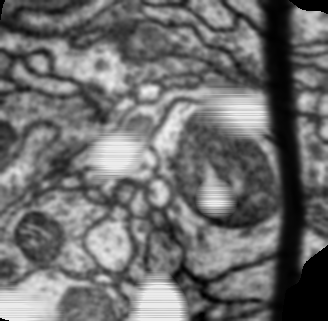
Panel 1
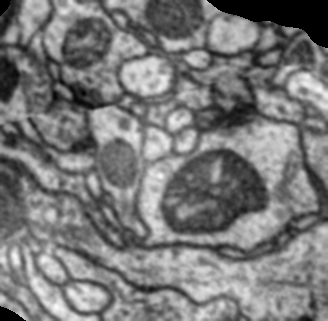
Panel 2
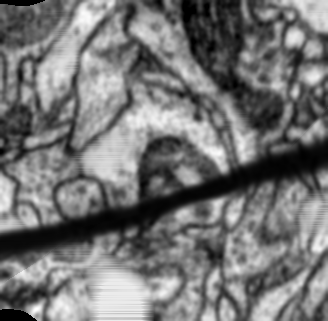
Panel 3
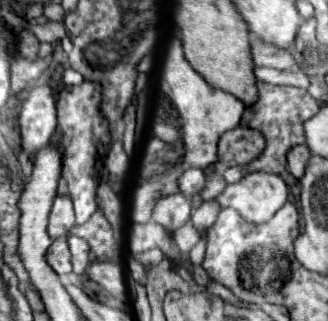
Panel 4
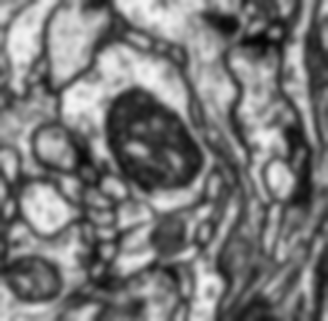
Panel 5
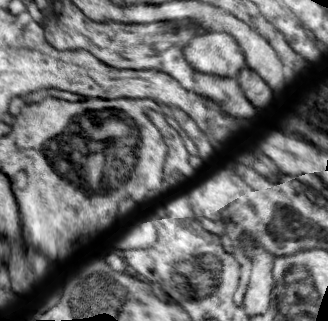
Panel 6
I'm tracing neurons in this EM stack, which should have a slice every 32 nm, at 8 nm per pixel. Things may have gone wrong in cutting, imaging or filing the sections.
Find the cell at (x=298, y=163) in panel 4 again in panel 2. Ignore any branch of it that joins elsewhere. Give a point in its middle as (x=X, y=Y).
(x=199, y=59)

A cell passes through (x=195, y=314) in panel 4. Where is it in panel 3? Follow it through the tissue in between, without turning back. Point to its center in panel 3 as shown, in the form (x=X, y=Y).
(x=84, y=307)

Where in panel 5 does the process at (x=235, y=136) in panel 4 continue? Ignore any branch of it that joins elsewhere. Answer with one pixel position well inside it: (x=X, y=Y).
(x=54, y=146)

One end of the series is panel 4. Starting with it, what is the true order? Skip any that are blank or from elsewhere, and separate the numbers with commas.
4, 3, 1, 5, 6, 2

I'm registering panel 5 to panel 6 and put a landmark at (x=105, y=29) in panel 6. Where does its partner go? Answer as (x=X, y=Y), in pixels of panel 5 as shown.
(x=281, y=98)

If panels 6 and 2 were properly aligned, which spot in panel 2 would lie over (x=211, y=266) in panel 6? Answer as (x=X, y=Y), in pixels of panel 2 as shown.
(x=74, y=52)

